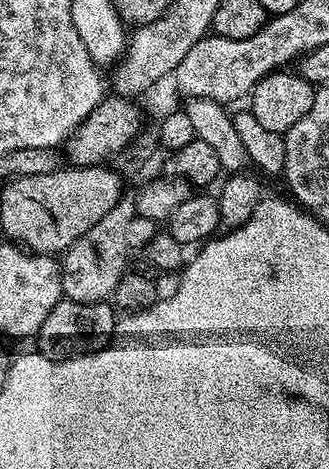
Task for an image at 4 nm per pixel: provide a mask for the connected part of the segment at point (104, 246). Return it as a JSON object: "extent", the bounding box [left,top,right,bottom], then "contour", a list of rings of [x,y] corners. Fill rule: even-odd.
{"extent":[62,194,136,304],"contour":[[[125,194],[117,206],[113,206],[113,210],[109,210],[109,214],[97,222],[97,226],[85,230],[85,234],[81,234],[81,238],[77,238],[77,242],[62,253],[63,295],[66,299],[86,304],[101,304],[112,299],[114,288],[129,268],[129,229],[136,214],[135,196]]]}

